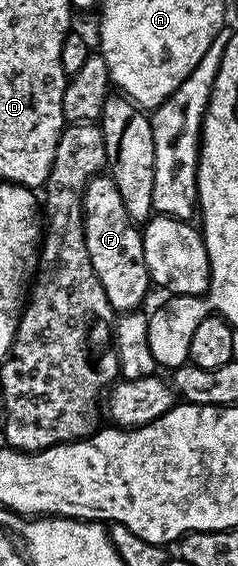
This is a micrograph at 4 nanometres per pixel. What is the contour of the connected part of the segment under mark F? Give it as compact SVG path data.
M112 177L91 178L85 188L81 213L85 217L87 255L91 255L91 267L95 267L99 283L103 283L103 291L107 291L109 306L121 315L140 310L151 290L147 259L143 259L141 229L127 215L127 207L123 207L119 187L115 187Z

